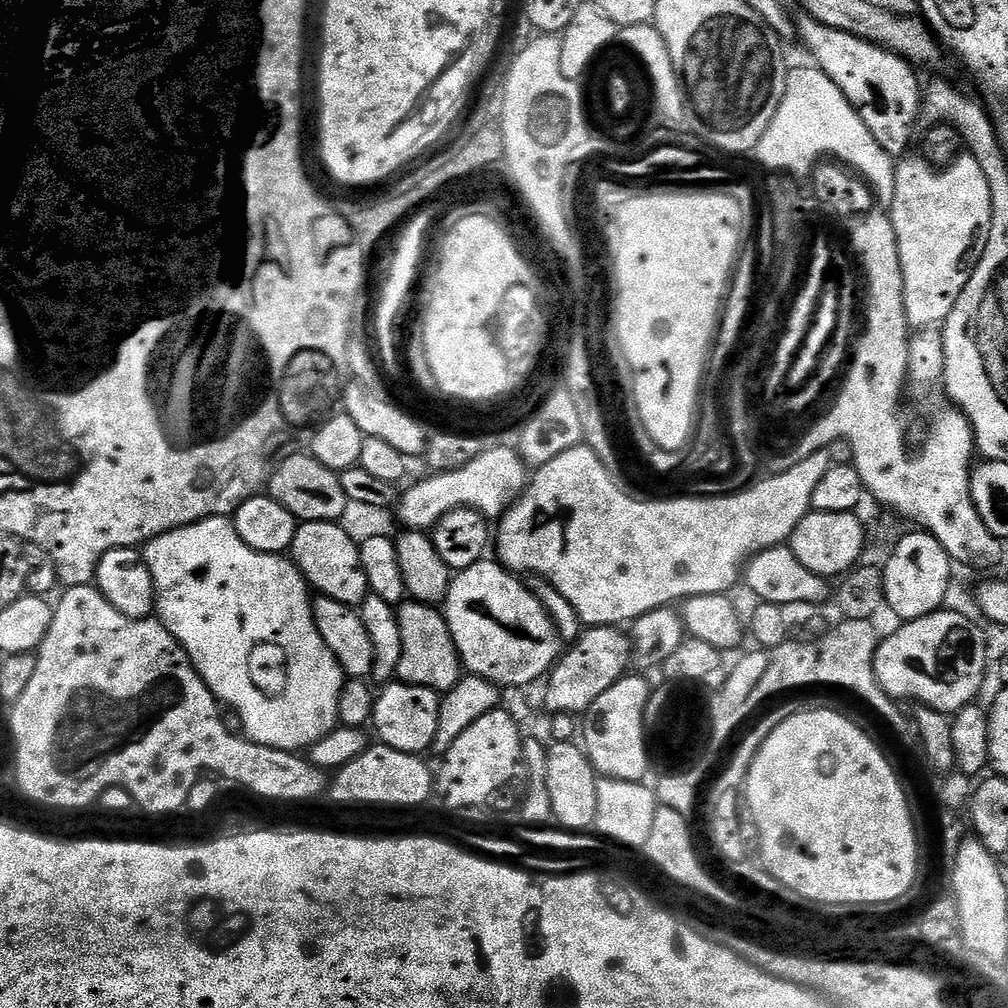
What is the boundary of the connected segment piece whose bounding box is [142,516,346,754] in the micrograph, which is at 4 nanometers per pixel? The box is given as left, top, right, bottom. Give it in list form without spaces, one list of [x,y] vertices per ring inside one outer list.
[[[226,516],[206,518],[202,522],[194,522],[190,526],[182,526],[178,530],[170,530],[166,534],[156,536],[143,545],[142,555],[152,575],[156,591],[155,615],[160,623],[166,626],[166,630],[170,630],[172,637],[184,647],[188,663],[204,679],[204,685],[211,690],[217,701],[224,706],[229,704],[236,711],[236,716],[240,719],[241,726],[244,727],[243,735],[247,739],[254,741],[255,744],[270,746],[274,750],[286,750],[300,754],[305,750],[311,750],[322,738],[326,738],[326,734],[330,734],[337,728],[338,694],[342,694],[342,686],[346,677],[343,670],[340,669],[340,664],[334,658],[334,654],[326,646],[316,625],[316,619],[312,616],[314,596],[310,591],[310,585],[291,559],[280,554],[259,552],[246,546],[246,542],[242,542],[242,538],[238,538],[235,523]]]

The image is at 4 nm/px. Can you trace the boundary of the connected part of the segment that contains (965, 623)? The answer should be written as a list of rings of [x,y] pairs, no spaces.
[[[945,610],[932,612],[917,620],[904,622],[896,634],[881,639],[876,645],[874,670],[882,690],[897,702],[917,700],[920,706],[927,706],[945,714],[955,714],[977,699],[984,675],[988,672],[988,648],[984,645],[981,625],[975,624],[962,614]]]

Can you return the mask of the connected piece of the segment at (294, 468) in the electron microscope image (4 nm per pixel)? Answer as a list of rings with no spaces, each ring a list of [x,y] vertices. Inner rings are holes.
[[[307,451],[285,455],[273,469],[266,485],[267,495],[274,502],[286,506],[290,514],[300,522],[340,522],[344,511],[350,508],[346,490],[342,490],[339,475],[322,462],[318,462]],[[293,455],[293,456],[292,456]]]

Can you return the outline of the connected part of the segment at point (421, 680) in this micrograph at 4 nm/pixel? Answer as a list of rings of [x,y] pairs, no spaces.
[[[408,598],[396,608],[396,617],[398,630],[402,630],[402,658],[398,658],[396,667],[399,683],[432,688],[437,694],[450,691],[461,678],[462,665],[443,611]]]

